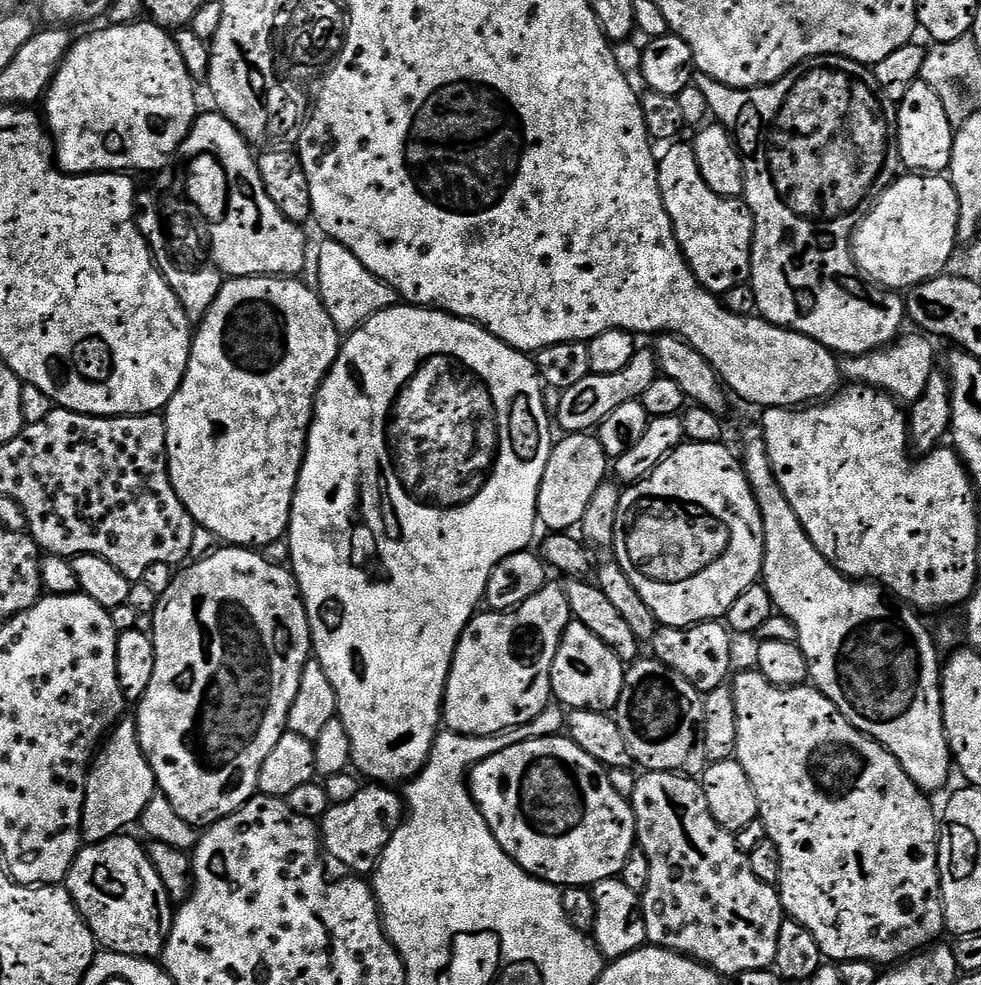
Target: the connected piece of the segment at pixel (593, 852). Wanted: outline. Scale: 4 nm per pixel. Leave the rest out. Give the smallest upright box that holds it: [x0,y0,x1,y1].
[470,734,638,889]

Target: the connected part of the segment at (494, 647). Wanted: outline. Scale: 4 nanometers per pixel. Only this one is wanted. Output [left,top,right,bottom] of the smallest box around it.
[443,582,571,736]

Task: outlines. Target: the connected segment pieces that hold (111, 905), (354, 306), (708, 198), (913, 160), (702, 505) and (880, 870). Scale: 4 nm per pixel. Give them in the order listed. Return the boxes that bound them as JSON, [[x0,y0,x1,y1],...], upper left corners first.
[[66,834,174,958],[314,239,397,334],[658,142,754,294],[896,82,956,174],[611,442,764,628],[730,670,945,966]]

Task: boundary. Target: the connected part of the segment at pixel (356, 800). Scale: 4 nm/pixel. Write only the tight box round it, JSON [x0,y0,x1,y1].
[319,786,406,874]

